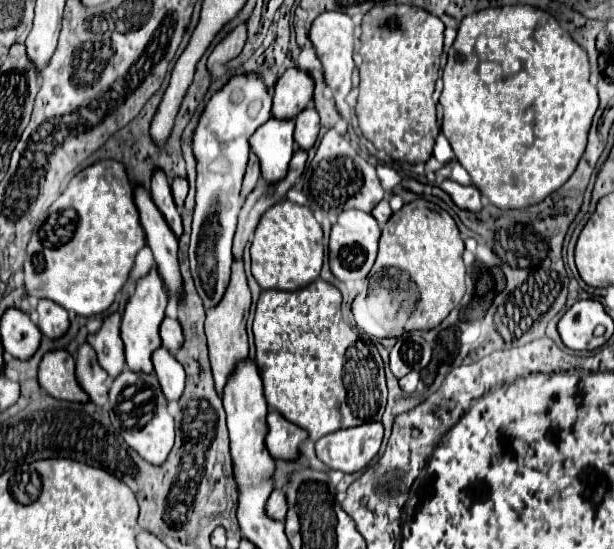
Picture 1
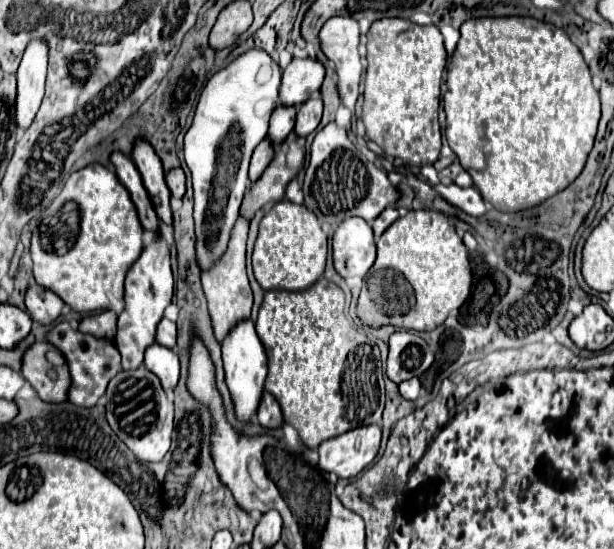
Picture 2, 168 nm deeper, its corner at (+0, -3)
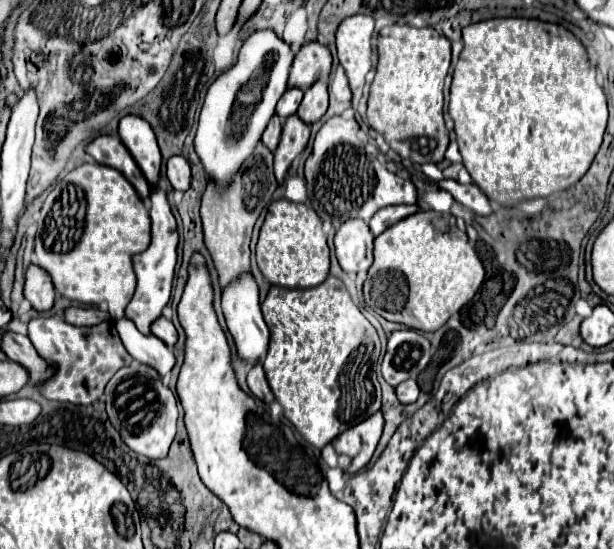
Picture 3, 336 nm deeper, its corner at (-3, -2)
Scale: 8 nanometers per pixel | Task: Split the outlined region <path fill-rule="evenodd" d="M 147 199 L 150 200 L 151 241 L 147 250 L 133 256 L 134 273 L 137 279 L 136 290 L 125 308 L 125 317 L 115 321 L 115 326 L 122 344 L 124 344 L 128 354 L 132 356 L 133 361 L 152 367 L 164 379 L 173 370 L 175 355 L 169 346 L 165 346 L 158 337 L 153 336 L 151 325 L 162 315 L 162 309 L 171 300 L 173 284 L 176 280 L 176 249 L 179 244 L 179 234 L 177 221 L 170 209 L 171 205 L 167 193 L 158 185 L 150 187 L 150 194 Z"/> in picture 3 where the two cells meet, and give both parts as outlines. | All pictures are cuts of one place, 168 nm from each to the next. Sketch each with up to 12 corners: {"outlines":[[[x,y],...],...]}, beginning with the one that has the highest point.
{"outlines":[[[150,187],[151,241],[133,256],[137,285],[125,308],[136,329],[171,300],[177,221],[167,193]],[[128,318],[116,330],[133,361],[163,379],[175,355],[153,334],[141,334]]]}

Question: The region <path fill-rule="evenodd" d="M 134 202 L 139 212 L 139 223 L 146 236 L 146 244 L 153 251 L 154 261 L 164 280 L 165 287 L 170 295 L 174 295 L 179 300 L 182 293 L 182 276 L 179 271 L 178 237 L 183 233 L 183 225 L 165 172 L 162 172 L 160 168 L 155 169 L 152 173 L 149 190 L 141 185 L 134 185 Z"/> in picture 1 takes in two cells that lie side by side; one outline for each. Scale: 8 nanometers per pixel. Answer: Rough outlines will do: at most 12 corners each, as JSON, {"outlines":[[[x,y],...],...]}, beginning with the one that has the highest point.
{"outlines":[[[160,168],[152,173],[149,191],[175,236],[183,233],[180,211],[170,182]],[[134,185],[146,244],[165,287],[178,300],[182,276],[178,236],[150,191]]]}

